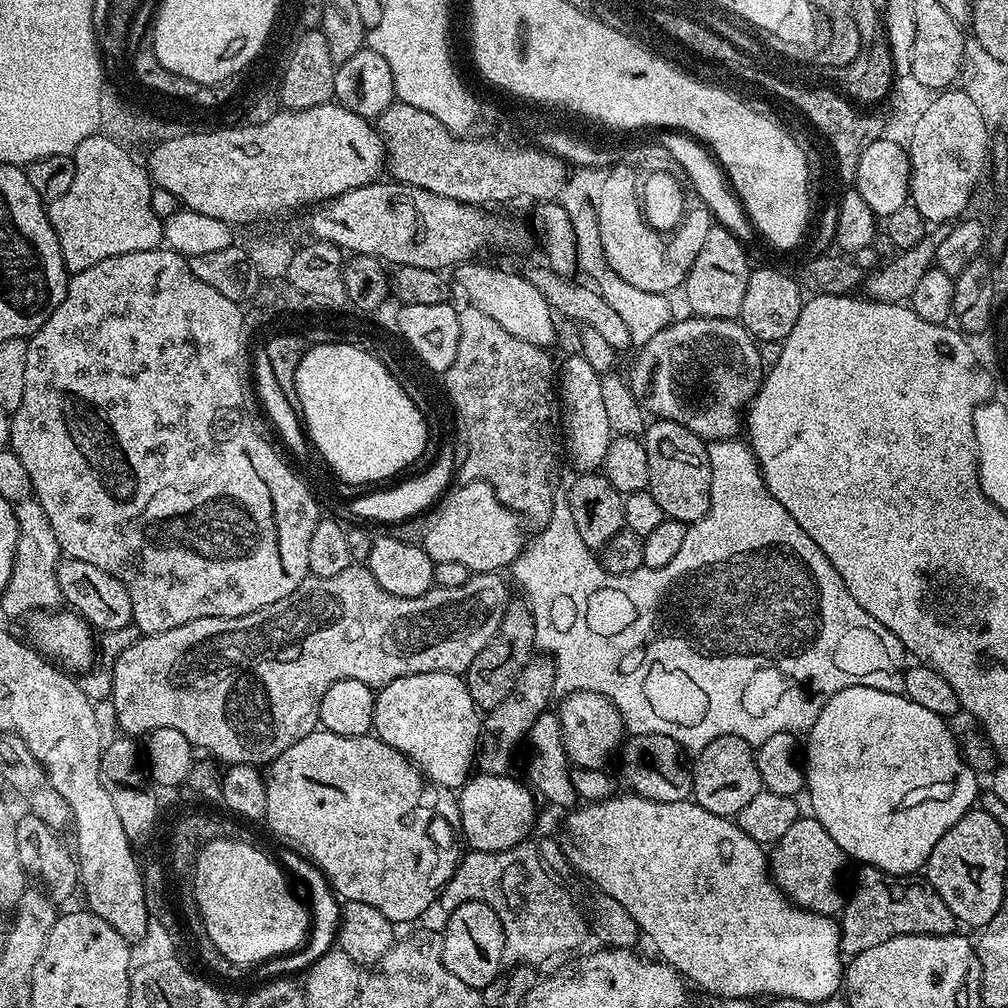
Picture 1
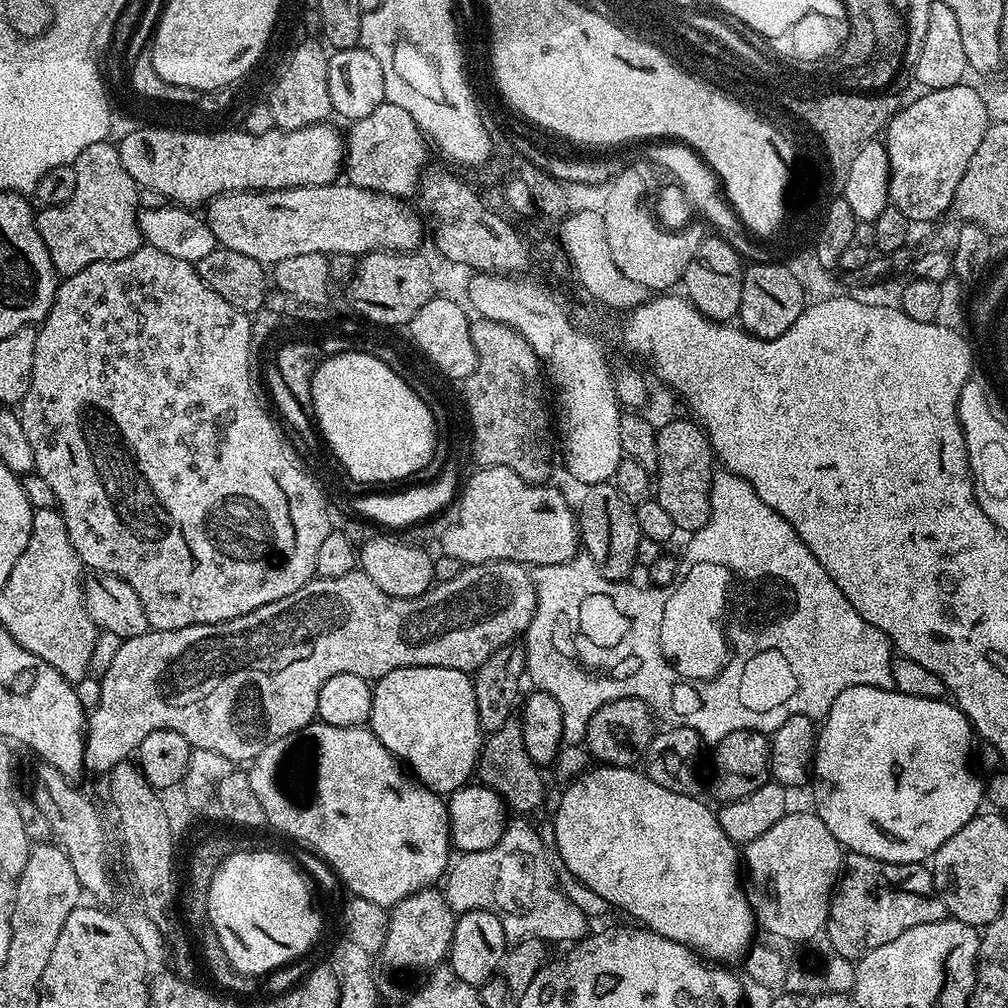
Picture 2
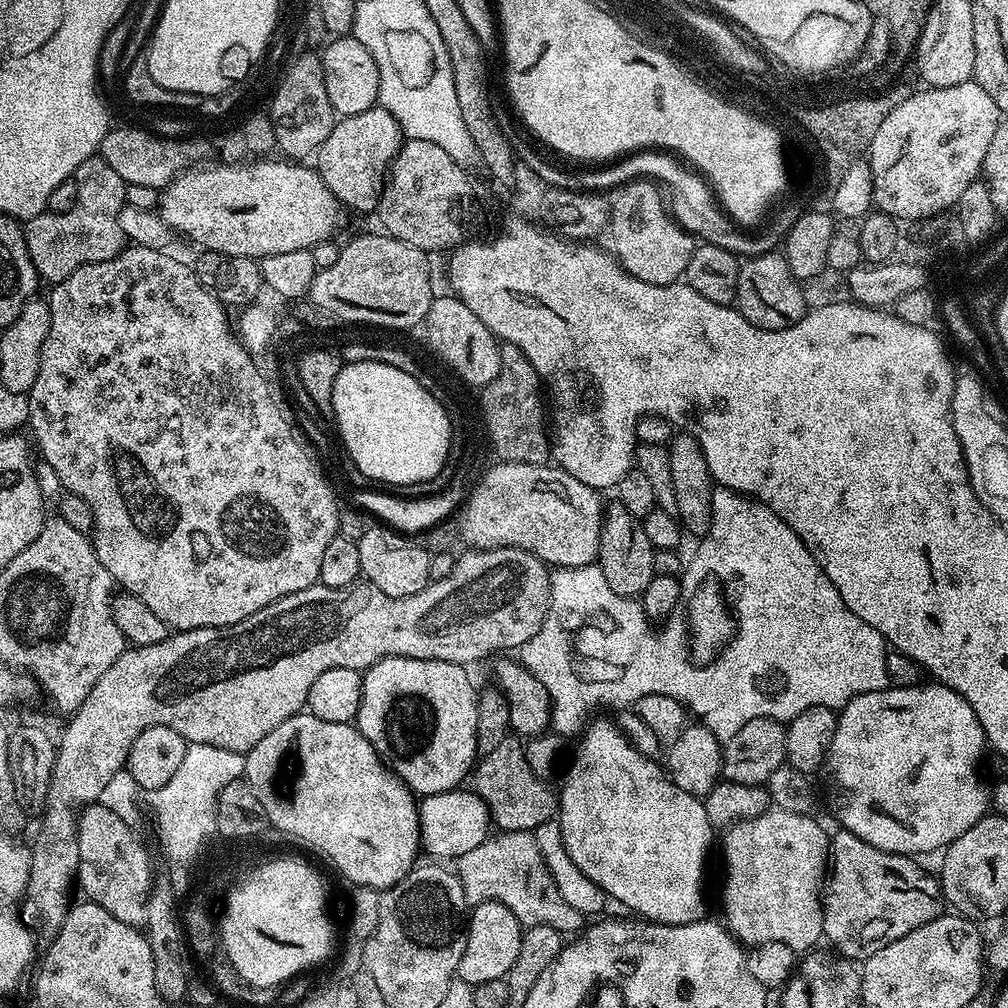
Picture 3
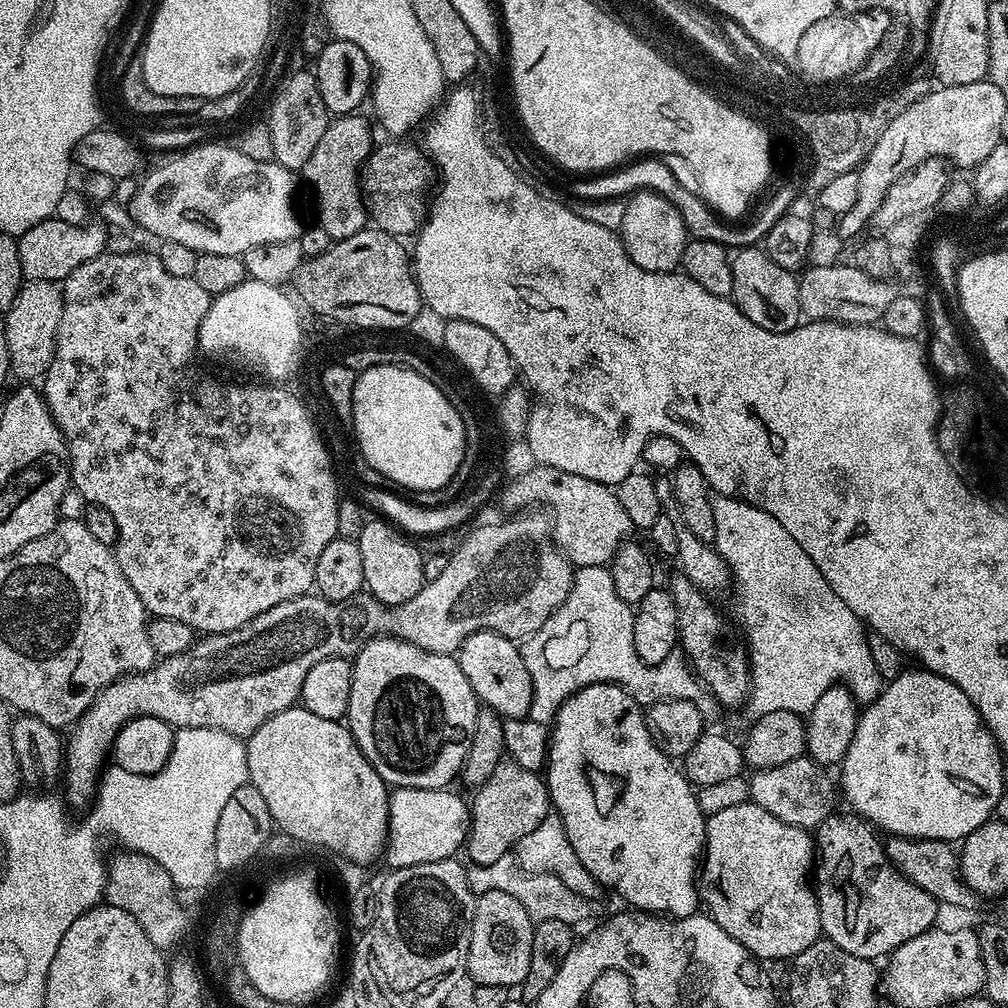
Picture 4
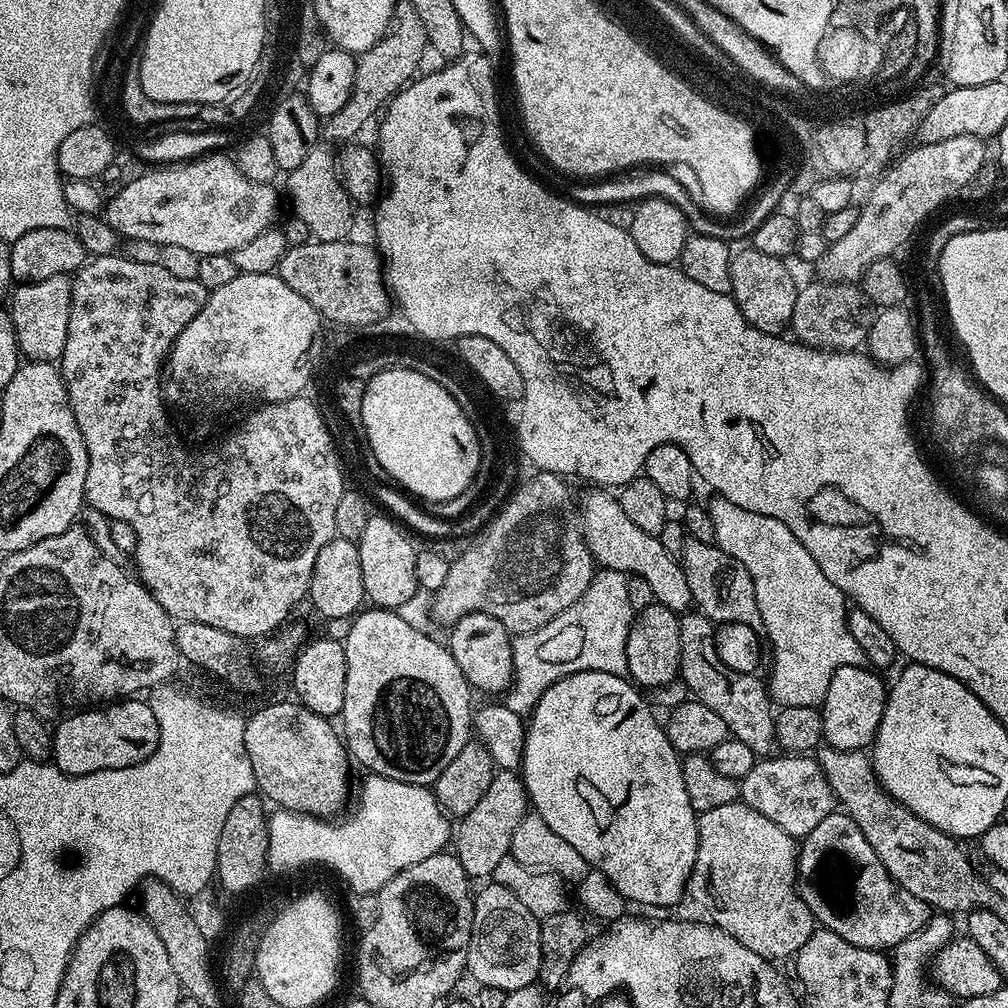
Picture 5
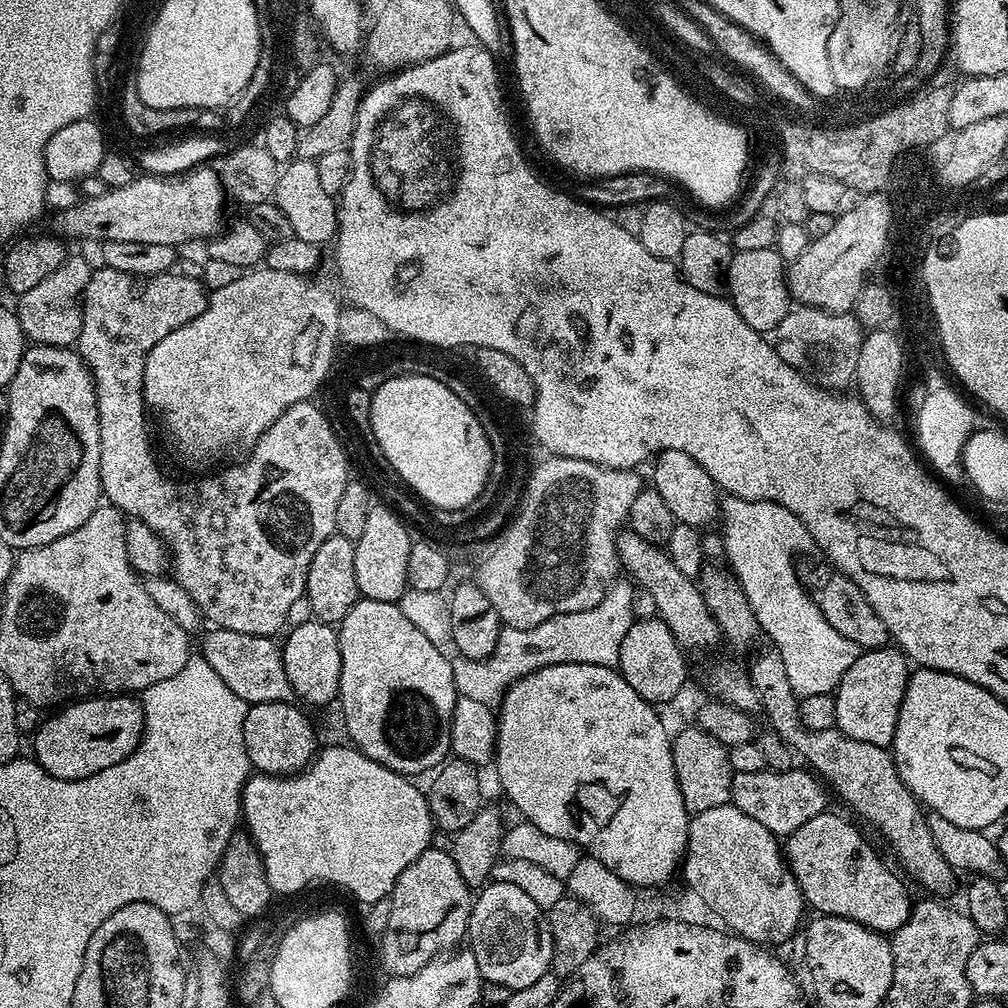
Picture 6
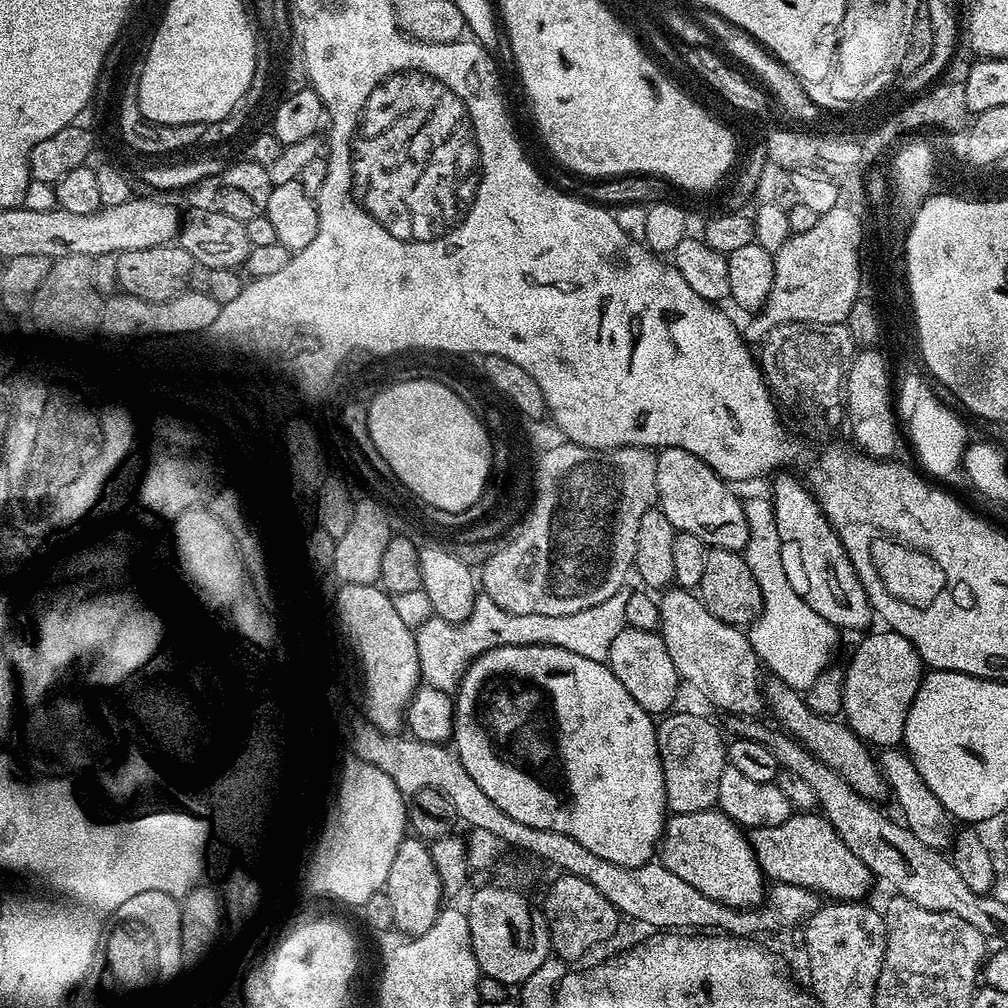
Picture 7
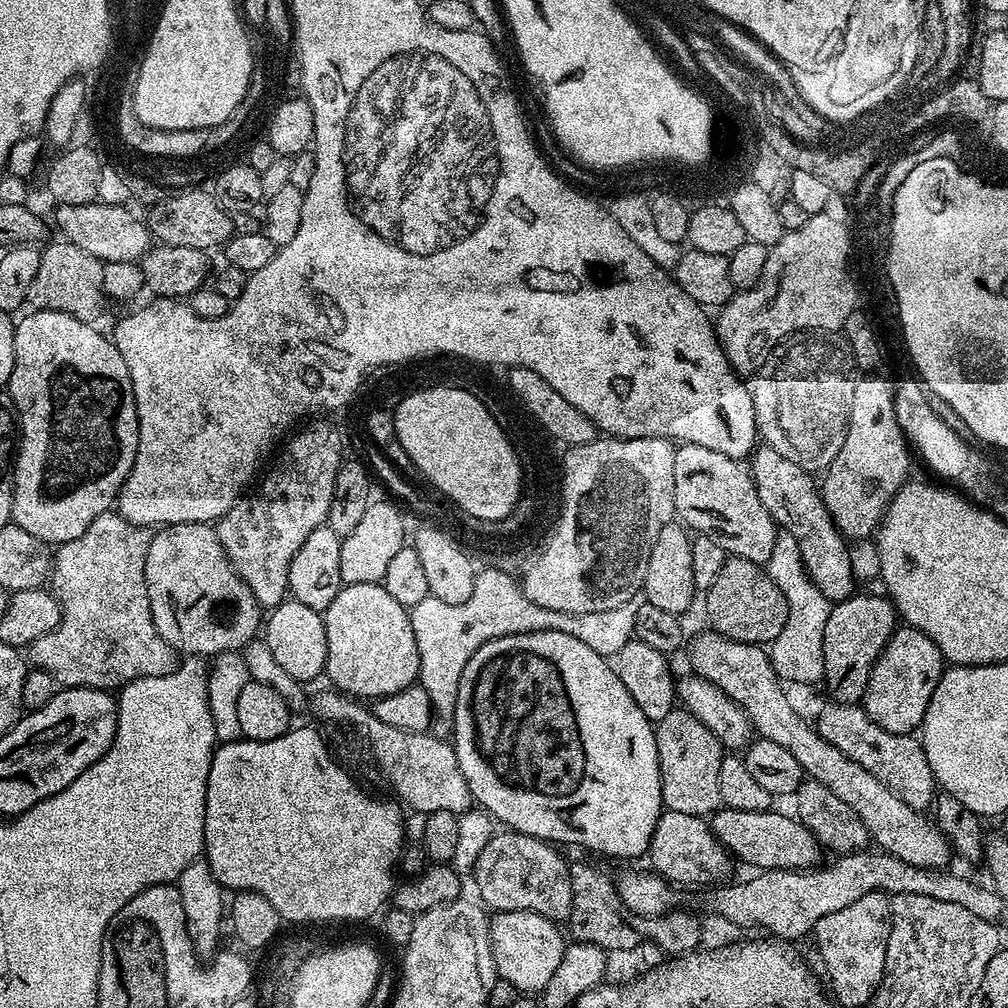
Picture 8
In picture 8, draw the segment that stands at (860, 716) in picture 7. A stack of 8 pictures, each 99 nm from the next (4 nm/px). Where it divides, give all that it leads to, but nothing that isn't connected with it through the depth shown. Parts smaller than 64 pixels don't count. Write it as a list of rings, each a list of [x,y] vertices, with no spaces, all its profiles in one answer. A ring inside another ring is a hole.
[[[897,627],[870,670],[862,701],[864,713],[890,734],[907,736],[915,733],[924,723],[926,706],[930,706],[934,686],[938,686],[945,667],[943,654],[922,630]]]

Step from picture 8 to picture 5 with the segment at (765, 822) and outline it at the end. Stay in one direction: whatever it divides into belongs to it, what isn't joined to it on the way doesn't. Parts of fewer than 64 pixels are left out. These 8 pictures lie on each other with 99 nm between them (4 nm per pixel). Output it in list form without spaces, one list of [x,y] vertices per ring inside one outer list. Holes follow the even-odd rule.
[[[844,810],[831,812],[815,830],[803,837],[798,848],[798,876],[802,881],[802,895],[806,906],[812,911],[815,923],[821,928],[829,928],[838,938],[846,938],[846,942],[854,942],[854,946],[862,946],[866,950],[884,952],[894,950],[906,938],[918,934],[922,926],[928,922],[930,908],[922,899],[914,897],[910,891],[904,890],[887,873],[886,867],[874,854],[874,849],[856,822],[852,821]]]

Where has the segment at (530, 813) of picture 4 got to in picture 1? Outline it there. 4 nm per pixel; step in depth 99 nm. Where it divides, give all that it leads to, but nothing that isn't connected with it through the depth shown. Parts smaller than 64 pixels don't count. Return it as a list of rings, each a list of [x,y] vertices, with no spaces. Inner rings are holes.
[[[547,654],[533,655],[518,674],[514,690],[510,690],[504,701],[483,717],[482,735],[476,754],[476,764],[481,773],[507,776],[513,771],[516,751],[527,741],[530,726],[534,726],[543,712],[549,711],[551,704],[548,703],[552,700],[552,692],[556,691],[556,667],[552,657]]]

